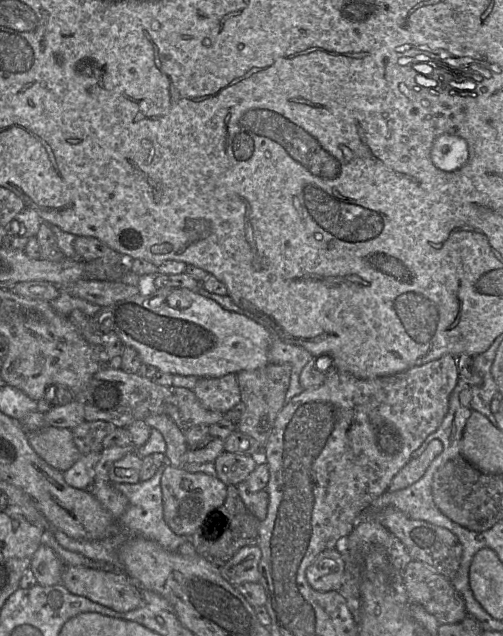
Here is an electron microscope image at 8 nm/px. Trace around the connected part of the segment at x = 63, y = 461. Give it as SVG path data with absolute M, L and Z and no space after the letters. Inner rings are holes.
M45 426L27 432L27 437L33 450L48 465L61 472L70 469L82 456L70 429Z

